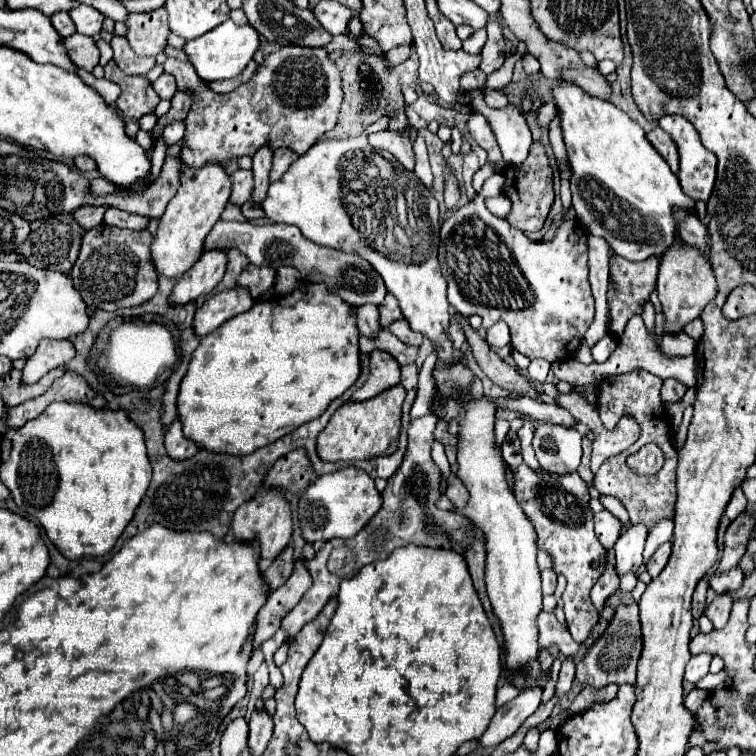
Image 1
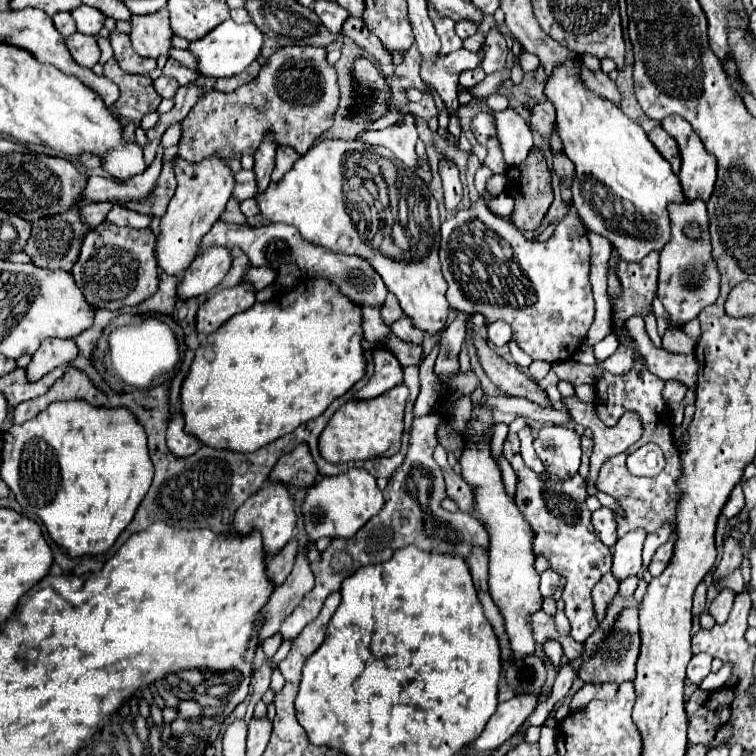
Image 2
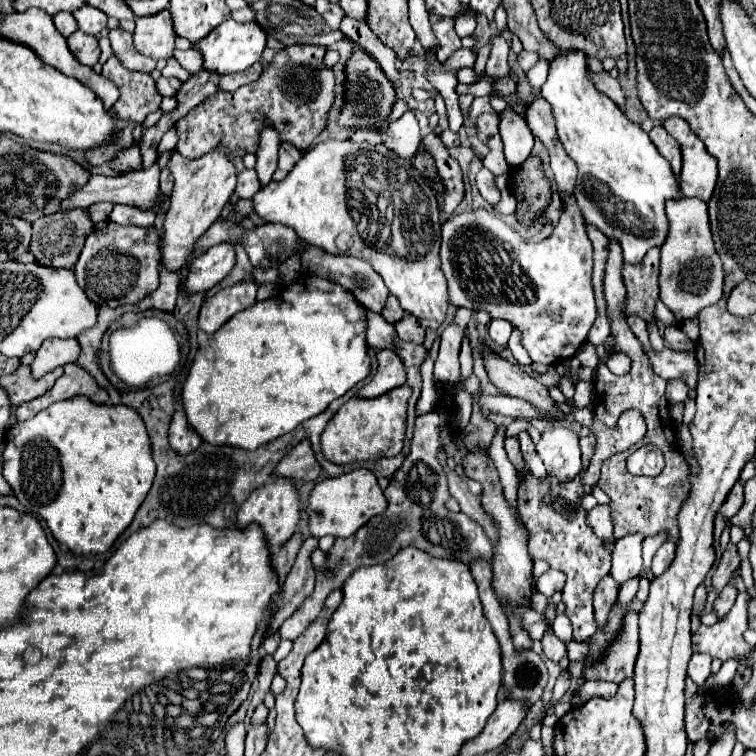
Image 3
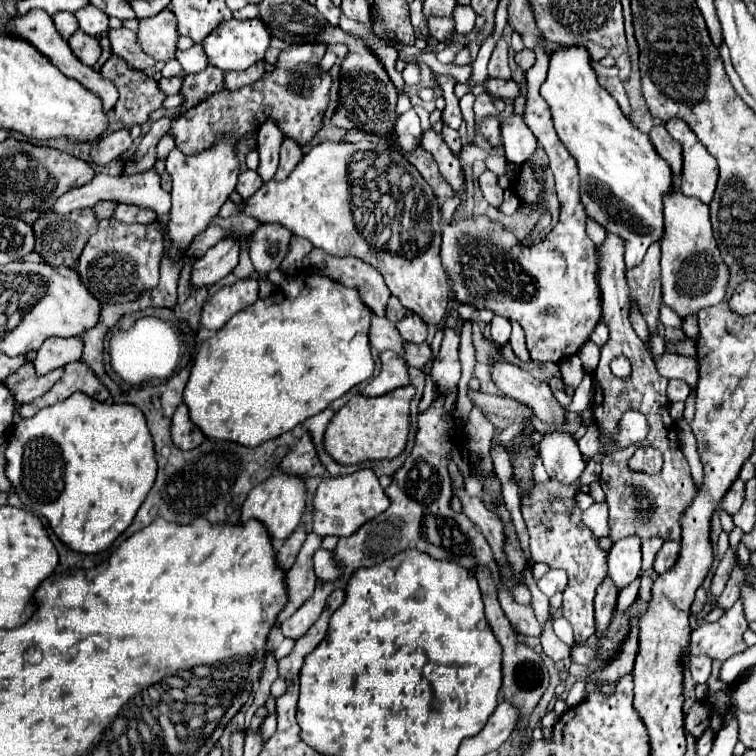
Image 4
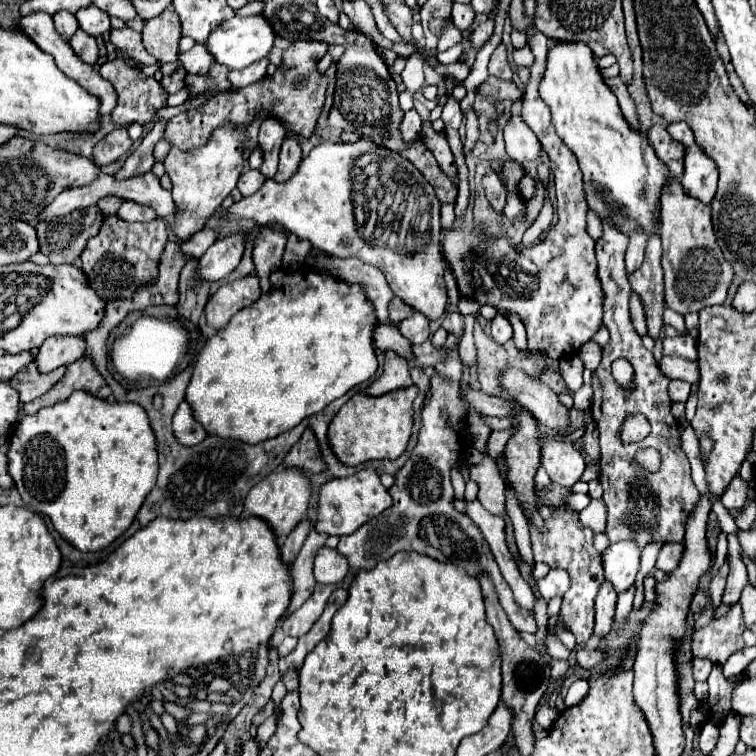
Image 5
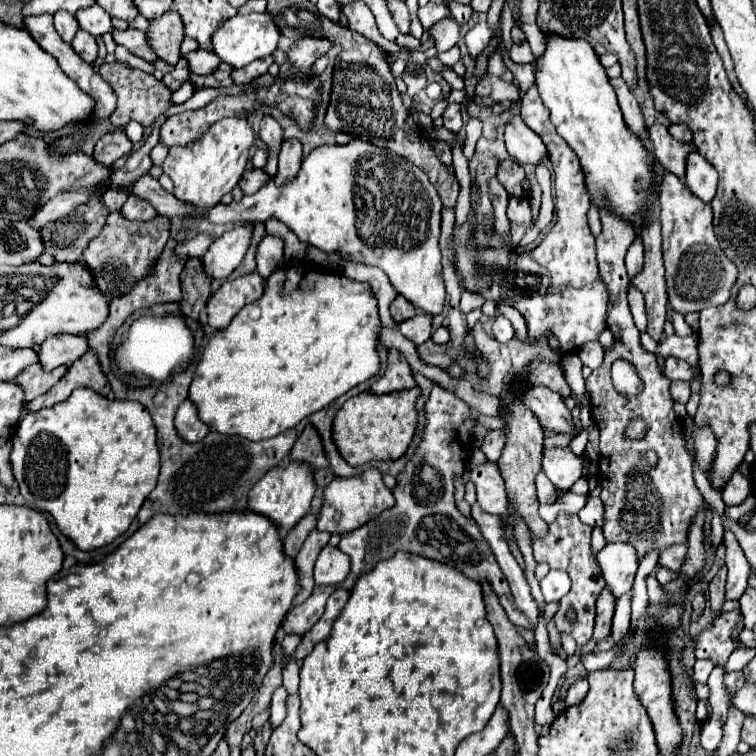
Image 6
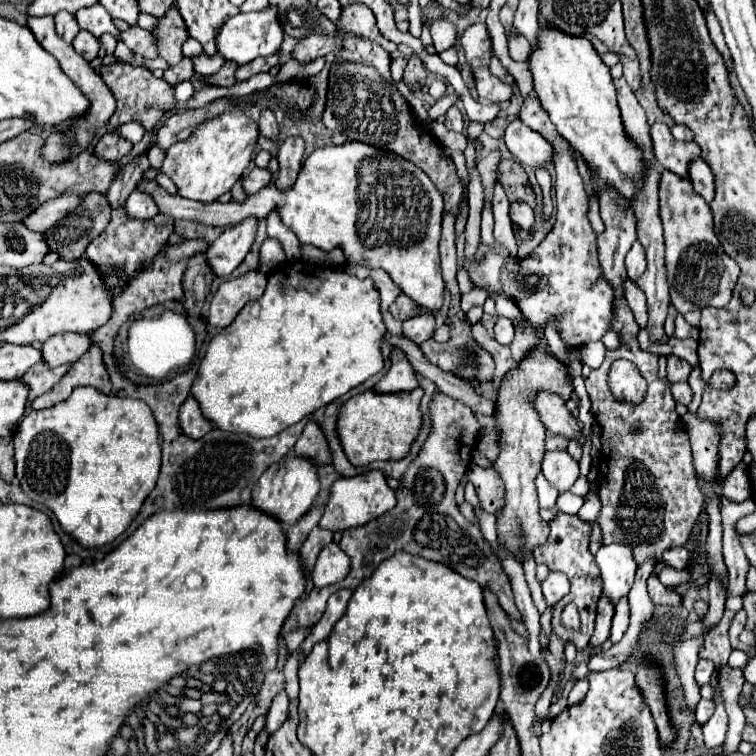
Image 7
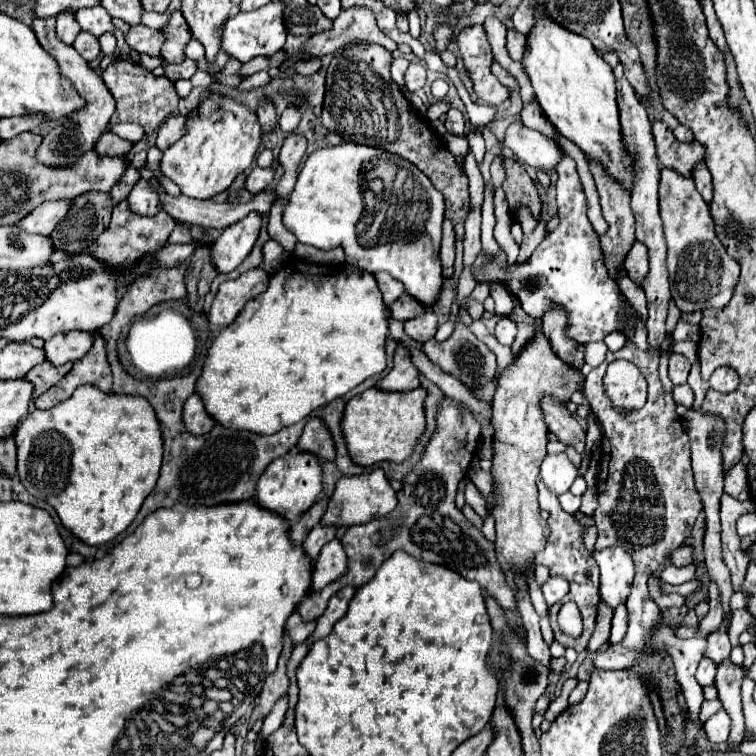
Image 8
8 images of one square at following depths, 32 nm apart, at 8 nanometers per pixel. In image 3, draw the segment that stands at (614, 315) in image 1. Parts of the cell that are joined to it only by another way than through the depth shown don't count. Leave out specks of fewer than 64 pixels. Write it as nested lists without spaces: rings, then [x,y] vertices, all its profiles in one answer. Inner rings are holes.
[[[652,248],[640,264],[622,264],[626,286],[624,316],[632,313],[644,320],[654,318],[654,302],[658,300],[658,260],[660,250]]]

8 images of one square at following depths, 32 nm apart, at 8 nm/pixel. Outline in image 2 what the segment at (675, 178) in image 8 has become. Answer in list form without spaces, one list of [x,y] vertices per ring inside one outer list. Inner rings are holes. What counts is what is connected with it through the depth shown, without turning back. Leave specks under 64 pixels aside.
[[[690,200],[690,204],[670,204],[668,208],[672,220],[672,238],[660,252],[660,276],[658,276],[658,298],[668,314],[670,328],[682,328],[686,322],[696,318],[702,308],[712,304],[720,294],[720,274],[716,262],[710,254],[710,234],[708,234],[707,206],[702,200]],[[688,222],[698,222],[702,228],[702,240],[688,240],[682,228]]]

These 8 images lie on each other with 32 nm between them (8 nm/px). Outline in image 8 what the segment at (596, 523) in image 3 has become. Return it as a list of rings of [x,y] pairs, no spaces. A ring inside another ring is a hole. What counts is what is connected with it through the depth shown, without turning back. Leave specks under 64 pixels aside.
[[[590,462],[588,474],[586,474],[586,482],[588,482],[588,490],[582,496],[582,506],[580,506],[580,514],[584,516],[594,516],[598,504],[596,504],[596,474],[598,474],[598,462]]]

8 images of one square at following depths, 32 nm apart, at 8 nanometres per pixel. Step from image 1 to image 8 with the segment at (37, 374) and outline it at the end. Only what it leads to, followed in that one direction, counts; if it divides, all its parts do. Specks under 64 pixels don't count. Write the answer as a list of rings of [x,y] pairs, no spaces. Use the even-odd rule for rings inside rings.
[[[72,330],[68,334],[56,334],[44,342],[44,354],[54,366],[76,362],[92,348],[92,340],[92,334],[78,330]]]

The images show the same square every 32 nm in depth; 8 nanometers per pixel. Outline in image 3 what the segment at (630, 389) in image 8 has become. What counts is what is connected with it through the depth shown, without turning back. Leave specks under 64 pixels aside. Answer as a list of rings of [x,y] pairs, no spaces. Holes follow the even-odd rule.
[[[616,352],[616,354],[612,354],[612,356],[608,358],[606,366],[610,368],[612,374],[626,374],[626,372],[630,372],[631,369],[630,356],[624,354],[624,352]]]

